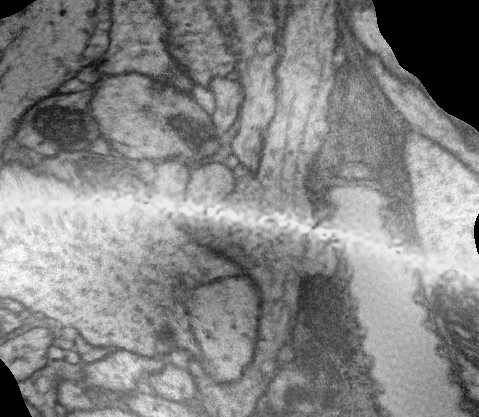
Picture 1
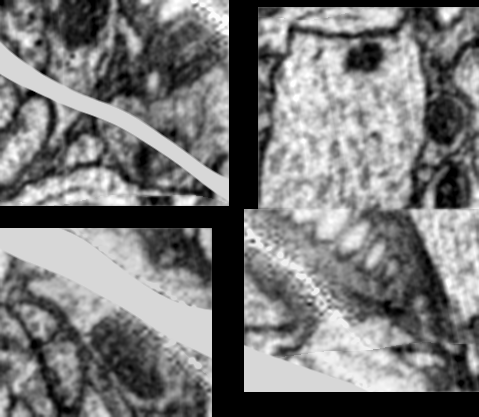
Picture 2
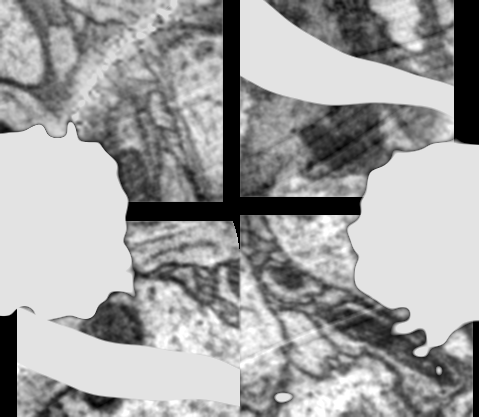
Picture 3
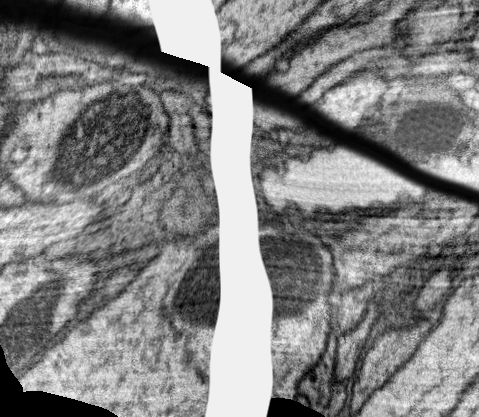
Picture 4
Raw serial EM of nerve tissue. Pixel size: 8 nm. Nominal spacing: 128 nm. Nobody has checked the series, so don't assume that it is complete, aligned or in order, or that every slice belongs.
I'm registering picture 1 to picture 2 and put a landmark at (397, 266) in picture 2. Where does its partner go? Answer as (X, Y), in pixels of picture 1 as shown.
(365, 212)

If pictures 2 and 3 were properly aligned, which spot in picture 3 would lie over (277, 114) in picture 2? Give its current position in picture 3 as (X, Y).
(214, 317)

